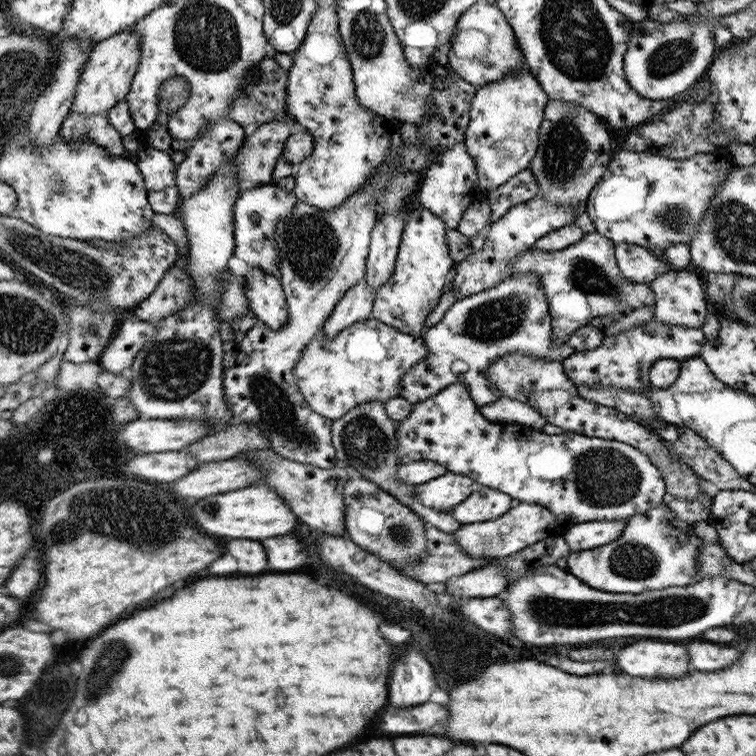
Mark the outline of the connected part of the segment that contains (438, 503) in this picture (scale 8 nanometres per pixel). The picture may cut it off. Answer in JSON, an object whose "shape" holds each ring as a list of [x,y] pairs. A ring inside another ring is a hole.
{"shape":[[[447,471],[444,476],[430,480],[426,484],[415,485],[414,497],[428,507],[450,512],[480,486],[476,480],[466,475]]]}

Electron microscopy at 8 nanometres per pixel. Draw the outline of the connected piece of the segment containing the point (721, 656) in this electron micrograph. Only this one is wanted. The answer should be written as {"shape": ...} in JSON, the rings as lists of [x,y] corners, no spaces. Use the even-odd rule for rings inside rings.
{"shape":[[[690,642],[686,646],[690,662],[696,670],[712,672],[718,668],[726,668],[726,664],[732,664],[738,658],[736,648],[708,644],[708,642]]]}

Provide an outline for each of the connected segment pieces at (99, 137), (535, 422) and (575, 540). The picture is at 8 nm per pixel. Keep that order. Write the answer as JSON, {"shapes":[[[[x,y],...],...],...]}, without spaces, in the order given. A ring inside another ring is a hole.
{"shapes":[[[[69,112],[62,122],[59,136],[66,142],[76,138],[86,142],[87,146],[105,148],[106,152],[114,156],[128,154],[121,133],[109,123],[109,118],[102,114],[84,116],[78,112]]],[[[499,396],[496,402],[482,405],[479,409],[490,422],[509,425],[520,424],[522,428],[526,426],[526,428],[536,430],[536,432],[542,432],[542,428],[548,423],[547,418],[536,409],[526,402],[520,402],[514,398]]],[[[626,519],[584,522],[569,527],[562,538],[569,544],[571,552],[585,551],[614,542],[622,536],[624,528]]]]}

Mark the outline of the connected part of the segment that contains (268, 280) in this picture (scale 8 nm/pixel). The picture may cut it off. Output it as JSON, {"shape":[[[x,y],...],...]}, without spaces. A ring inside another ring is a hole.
{"shape":[[[250,268],[245,276],[244,292],[249,308],[270,329],[280,329],[288,321],[287,297],[279,278]]]}

